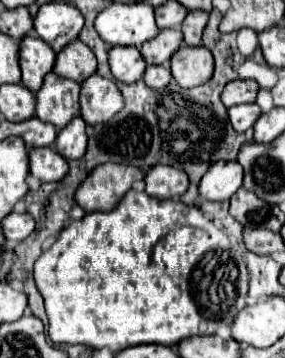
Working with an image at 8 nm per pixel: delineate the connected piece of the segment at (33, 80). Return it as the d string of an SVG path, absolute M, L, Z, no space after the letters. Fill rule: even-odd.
M26 35L20 41L20 69L22 69L22 83L30 91L38 91L42 87L42 79L54 69L56 53L48 43L38 37Z

